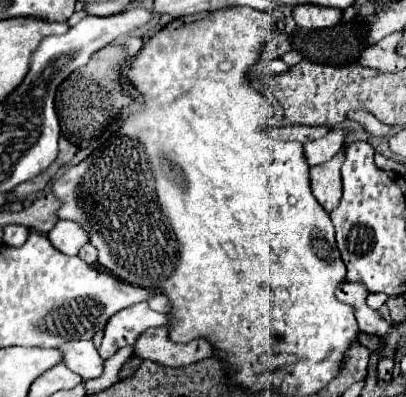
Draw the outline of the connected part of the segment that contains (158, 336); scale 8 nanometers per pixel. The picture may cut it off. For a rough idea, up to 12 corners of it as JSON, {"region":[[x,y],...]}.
{"region":[[168,326],[142,332],[134,354],[162,366],[214,356],[206,340],[176,344]]}

